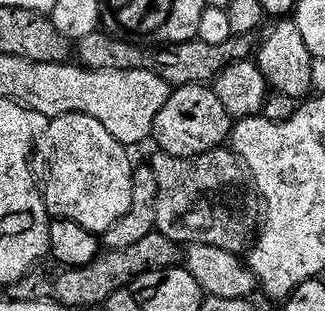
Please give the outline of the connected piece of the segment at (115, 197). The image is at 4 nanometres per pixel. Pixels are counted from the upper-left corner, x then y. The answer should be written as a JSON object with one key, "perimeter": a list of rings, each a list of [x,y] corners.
{"perimeter":[[[69,113],[50,120],[45,132],[45,140],[55,152],[51,155],[51,172],[45,183],[45,202],[48,216],[68,219],[81,229],[89,229],[94,235],[102,236],[133,205],[133,173],[135,167],[128,148],[88,115]]]}

